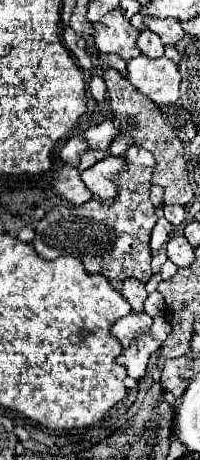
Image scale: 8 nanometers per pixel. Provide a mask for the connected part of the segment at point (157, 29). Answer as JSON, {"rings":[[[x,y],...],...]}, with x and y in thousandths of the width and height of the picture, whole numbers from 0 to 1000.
{"rings":[[[720,35],[720,52],[740,65],[760,65],[770,74],[800,78],[800,87],[840,100],[880,100],[900,91],[900,83],[920,78],[920,65],[900,57],[890,43],[800,43],[770,35]]]}

